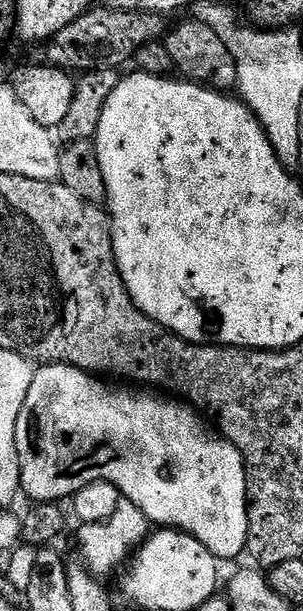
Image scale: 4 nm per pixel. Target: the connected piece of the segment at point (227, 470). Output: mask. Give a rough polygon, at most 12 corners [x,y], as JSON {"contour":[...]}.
{"contour":[[42,366],[34,504],[112,482],[219,560],[250,537],[241,452],[195,407]]}

